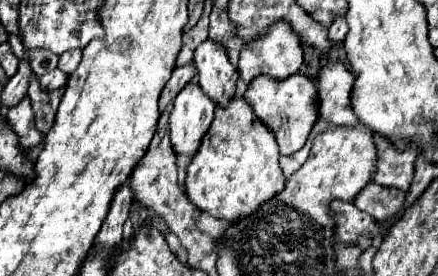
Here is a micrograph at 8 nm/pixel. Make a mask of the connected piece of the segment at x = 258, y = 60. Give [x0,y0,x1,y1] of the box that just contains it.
[238,19,304,83]

